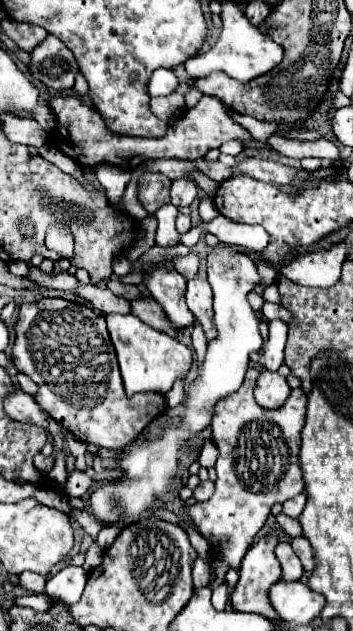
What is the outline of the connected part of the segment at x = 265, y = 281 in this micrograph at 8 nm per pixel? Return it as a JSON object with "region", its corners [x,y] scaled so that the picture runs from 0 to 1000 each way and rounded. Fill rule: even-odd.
{"region":[[[742,412],[728,414],[728,426],[737,431],[742,447],[737,452],[725,453],[717,461],[742,468],[748,460],[779,444],[782,431],[773,420],[765,420],[765,417],[754,417],[754,414]]]}

